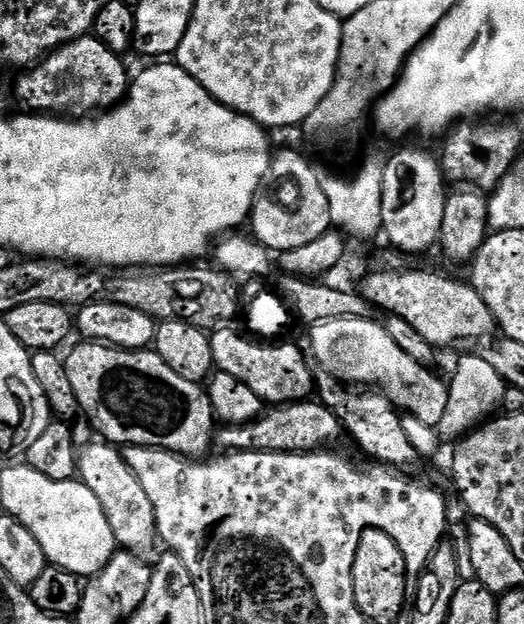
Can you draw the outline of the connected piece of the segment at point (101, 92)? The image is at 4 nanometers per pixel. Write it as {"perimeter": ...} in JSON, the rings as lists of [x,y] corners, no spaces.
{"perimeter":[[[94,35],[78,37],[53,49],[16,81],[16,97],[29,110],[40,115],[95,115],[124,100],[130,84],[125,58],[110,51]]]}

